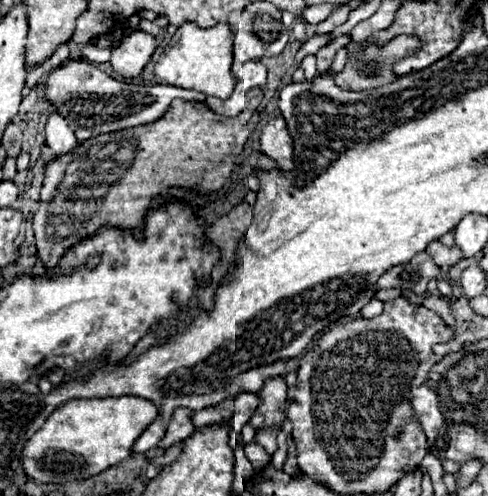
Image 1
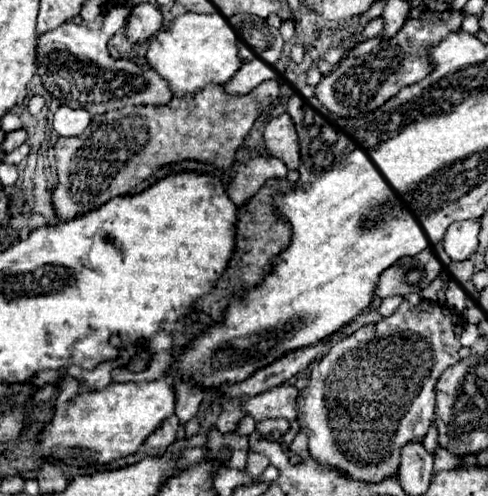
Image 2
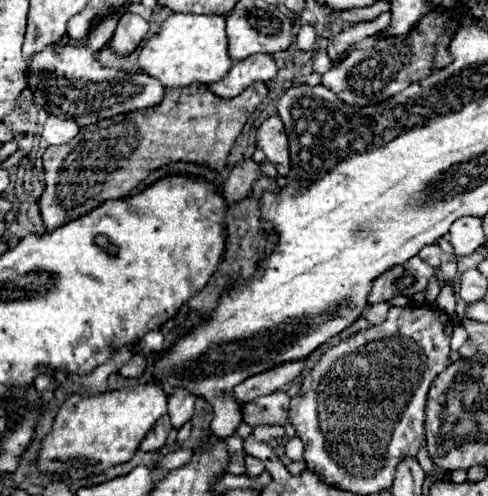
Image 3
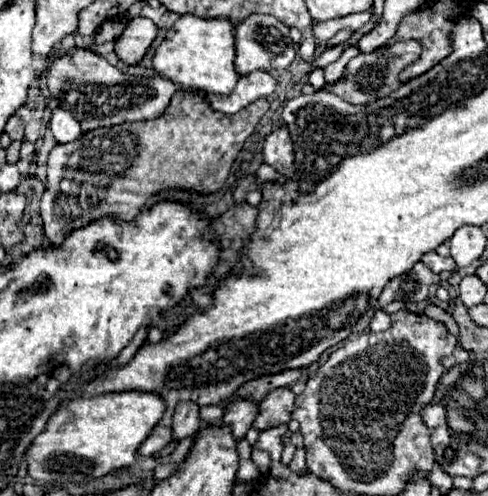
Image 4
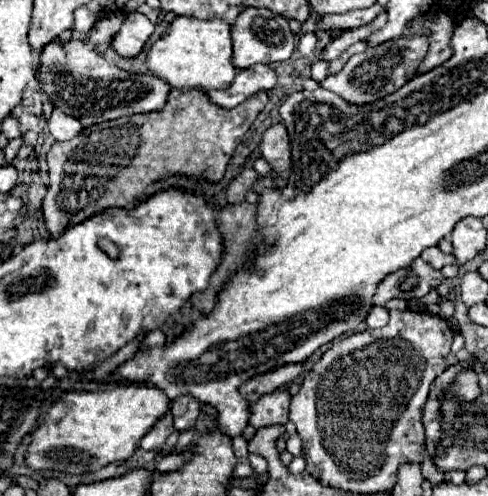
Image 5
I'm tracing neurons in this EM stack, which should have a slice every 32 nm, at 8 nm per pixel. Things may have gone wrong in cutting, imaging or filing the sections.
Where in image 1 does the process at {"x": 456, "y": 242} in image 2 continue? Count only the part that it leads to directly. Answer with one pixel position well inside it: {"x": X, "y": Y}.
{"x": 473, "y": 233}

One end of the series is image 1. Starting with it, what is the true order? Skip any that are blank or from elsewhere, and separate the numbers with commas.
1, 4, 5, 3, 2

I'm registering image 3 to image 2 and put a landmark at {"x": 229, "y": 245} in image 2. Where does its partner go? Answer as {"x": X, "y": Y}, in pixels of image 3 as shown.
{"x": 222, "y": 246}

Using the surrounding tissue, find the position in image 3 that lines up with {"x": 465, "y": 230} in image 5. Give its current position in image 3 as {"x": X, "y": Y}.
{"x": 463, "y": 231}

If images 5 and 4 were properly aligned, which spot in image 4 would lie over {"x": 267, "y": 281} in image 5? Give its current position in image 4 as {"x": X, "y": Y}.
{"x": 272, "y": 284}

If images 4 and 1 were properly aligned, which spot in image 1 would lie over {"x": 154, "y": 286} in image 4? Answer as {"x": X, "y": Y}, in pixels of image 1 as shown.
{"x": 163, "y": 294}

